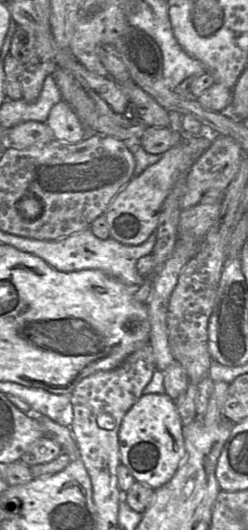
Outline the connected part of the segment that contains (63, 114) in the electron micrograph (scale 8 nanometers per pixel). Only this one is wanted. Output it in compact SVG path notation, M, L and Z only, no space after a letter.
M62 100L51 108L46 124L58 141L78 143L87 135L86 128L74 110Z

